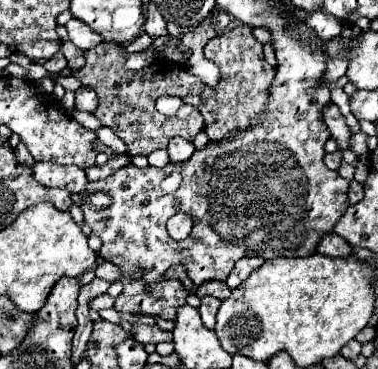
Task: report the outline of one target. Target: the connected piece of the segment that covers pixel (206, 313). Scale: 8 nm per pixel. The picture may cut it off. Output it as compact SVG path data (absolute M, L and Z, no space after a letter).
M204 297L202 299L202 305L200 305L200 315L202 315L202 321L208 329L214 329L216 325L216 313L218 313L218 307L220 307L220 299L214 299L214 297Z

